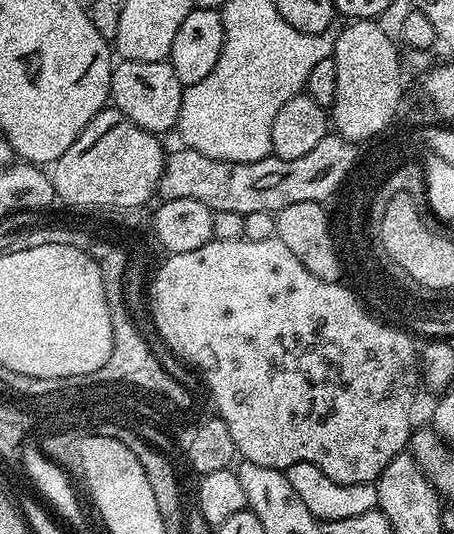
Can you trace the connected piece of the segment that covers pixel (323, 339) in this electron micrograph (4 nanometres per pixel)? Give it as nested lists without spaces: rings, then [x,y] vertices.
[[[276,237],[271,240],[255,240],[254,242],[219,242],[212,241],[203,244],[203,248],[195,248],[195,252],[179,252],[178,254],[169,254],[166,262],[157,270],[157,275],[152,275],[151,281],[147,286],[147,297],[149,300],[149,308],[153,311],[153,319],[155,320],[155,328],[159,328],[159,336],[163,336],[163,340],[171,347],[177,355],[185,359],[198,375],[209,385],[209,390],[213,393],[213,402],[217,405],[216,413],[225,421],[227,428],[231,432],[231,440],[233,441],[234,451],[244,461],[251,464],[263,464],[263,468],[271,468],[272,470],[284,471],[291,464],[299,464],[306,462],[307,464],[315,464],[315,468],[319,468],[319,472],[324,472],[327,476],[331,476],[331,480],[335,480],[339,485],[343,484],[363,484],[364,482],[376,483],[378,476],[383,472],[383,468],[387,468],[387,464],[391,464],[391,460],[396,454],[402,453],[410,445],[411,435],[415,429],[413,423],[413,397],[417,394],[417,386],[419,388],[419,346],[408,338],[410,335],[404,329],[398,328],[396,325],[390,324],[388,321],[382,320],[380,317],[374,316],[363,305],[362,299],[349,286],[338,282],[328,282],[327,280],[319,280],[319,276],[311,276],[311,272],[307,272],[307,268],[303,268],[303,264],[299,264],[299,259],[290,252],[287,244],[283,244]]]

